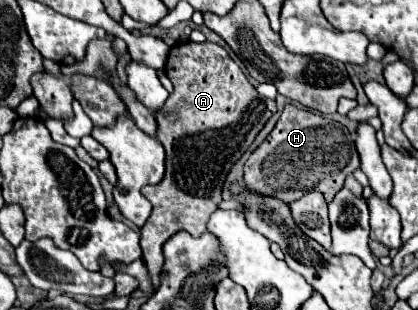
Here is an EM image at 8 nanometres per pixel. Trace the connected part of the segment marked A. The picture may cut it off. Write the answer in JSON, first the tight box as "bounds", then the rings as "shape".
{"bounds":[140,42,276,290],"shape":[[[212,42],[174,44],[170,48],[164,70],[174,86],[174,92],[164,102],[164,108],[160,108],[160,112],[154,112],[154,116],[156,116],[156,124],[158,124],[156,138],[166,148],[166,174],[160,184],[142,188],[144,196],[152,204],[152,214],[140,230],[142,260],[146,262],[148,276],[150,276],[154,290],[158,290],[158,286],[160,286],[158,276],[160,276],[162,262],[164,262],[164,258],[160,258],[164,242],[180,230],[186,230],[192,236],[200,236],[206,232],[206,222],[208,222],[210,214],[216,210],[216,204],[222,200],[220,192],[224,186],[224,178],[230,172],[230,166],[248,150],[248,146],[254,142],[256,134],[264,128],[268,118],[276,112],[276,102],[260,96],[256,92],[256,88],[248,82],[244,72],[238,68],[238,64],[218,44],[212,44]]]}

